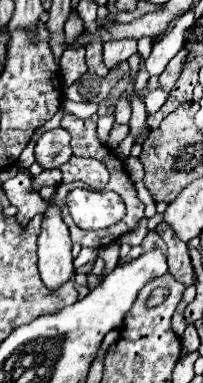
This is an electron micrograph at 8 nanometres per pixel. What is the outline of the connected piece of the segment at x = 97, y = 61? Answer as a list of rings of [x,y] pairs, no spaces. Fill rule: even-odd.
[[[93,33],[93,45],[87,45],[85,49],[87,49],[87,67],[89,67],[89,71],[95,73],[95,75],[99,75],[99,77],[105,77],[109,73],[109,69],[103,63],[103,57],[101,57],[101,53],[103,53],[101,37],[97,37]]]

